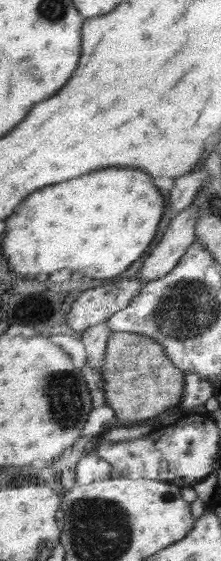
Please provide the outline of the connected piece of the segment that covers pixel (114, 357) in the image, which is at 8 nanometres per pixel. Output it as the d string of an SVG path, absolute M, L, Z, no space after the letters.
M112 332L107 343L108 363L104 369L104 381L106 381L106 393L108 393L108 403L110 407L116 411L116 415L120 419L124 419L121 425L134 425L143 423L145 420L152 419L168 411L170 407L176 407L178 403L182 403L184 397L184 373L182 369L178 369L164 351L165 347L158 343L158 340L150 336L133 334L128 332Z

